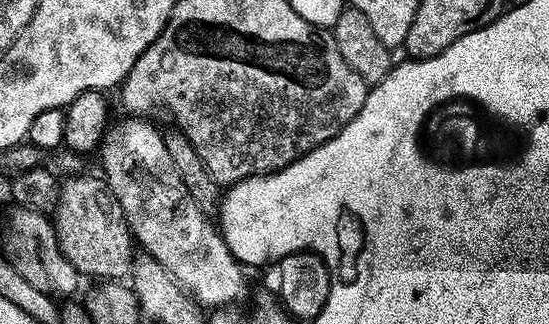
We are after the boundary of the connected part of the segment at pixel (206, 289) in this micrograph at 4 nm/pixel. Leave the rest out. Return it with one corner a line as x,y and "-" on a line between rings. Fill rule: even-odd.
150,120
130,121
134,122
111,125
105,131
100,154
104,181
116,196
131,235
199,307
226,308
237,303
234,301
246,286
243,267
232,256
215,223
213,226
192,200
176,164
172,164
172,156
168,156
163,131
158,131

